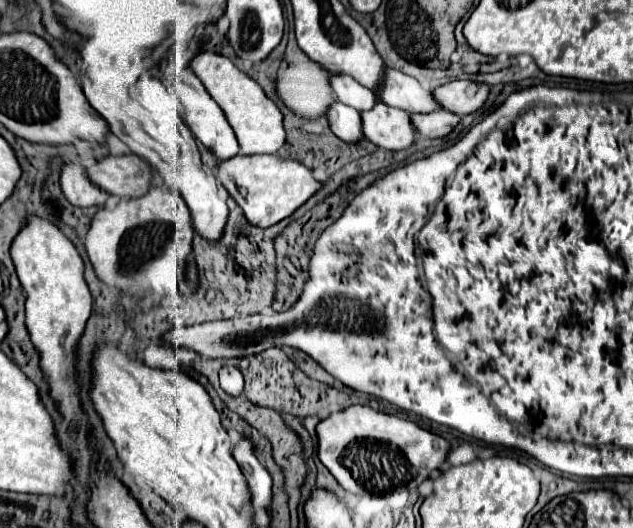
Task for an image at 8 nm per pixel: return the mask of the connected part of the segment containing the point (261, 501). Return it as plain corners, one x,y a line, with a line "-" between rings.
240,438
234,458
250,486
252,492
252,506
254,510
270,510
272,504
272,478
266,470
266,466
254,456
254,448
250,440

